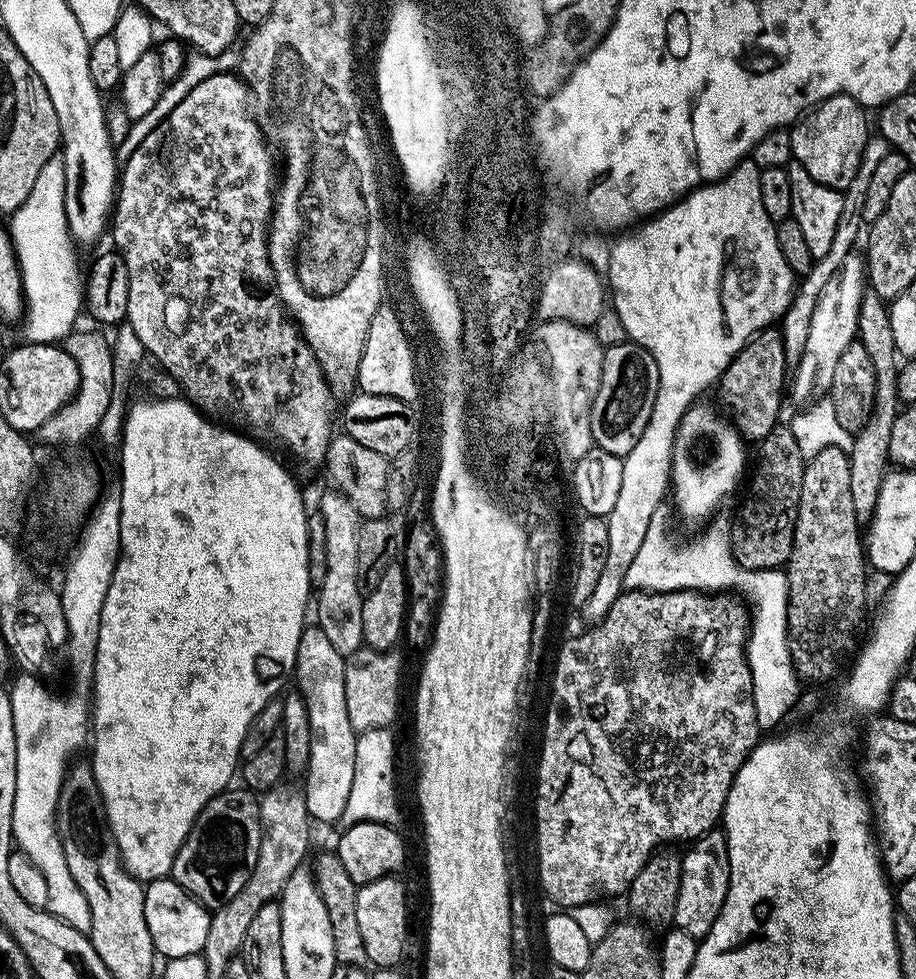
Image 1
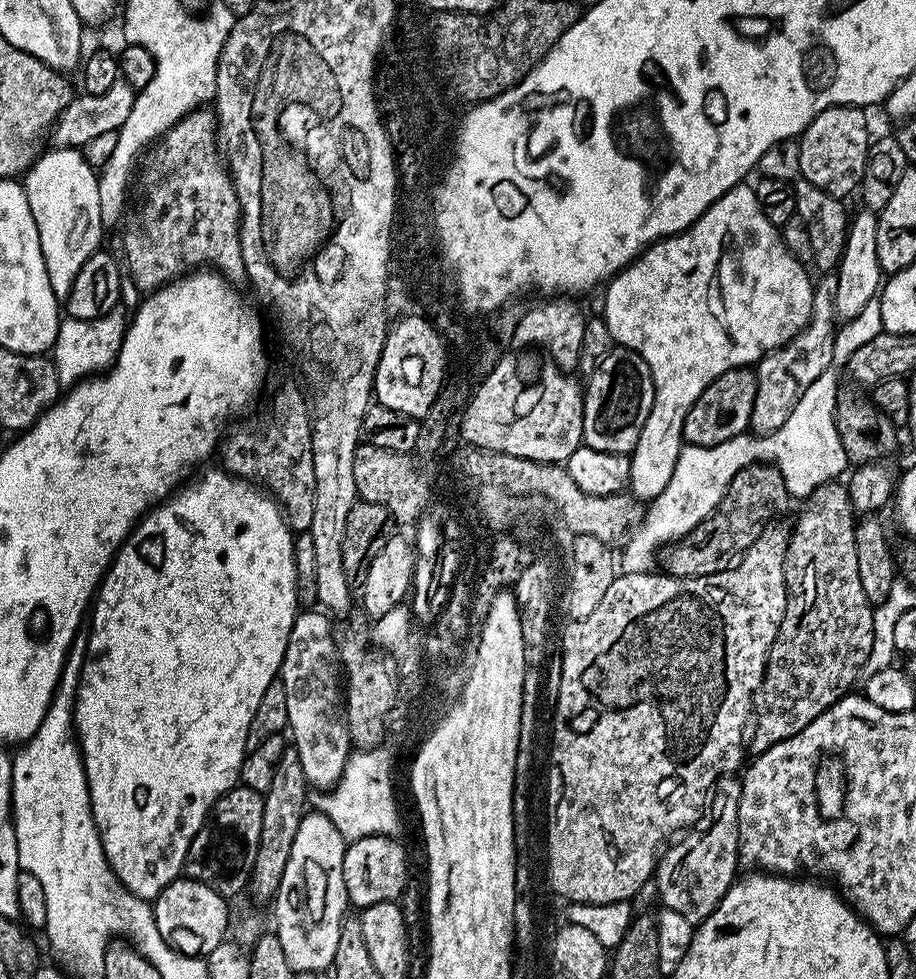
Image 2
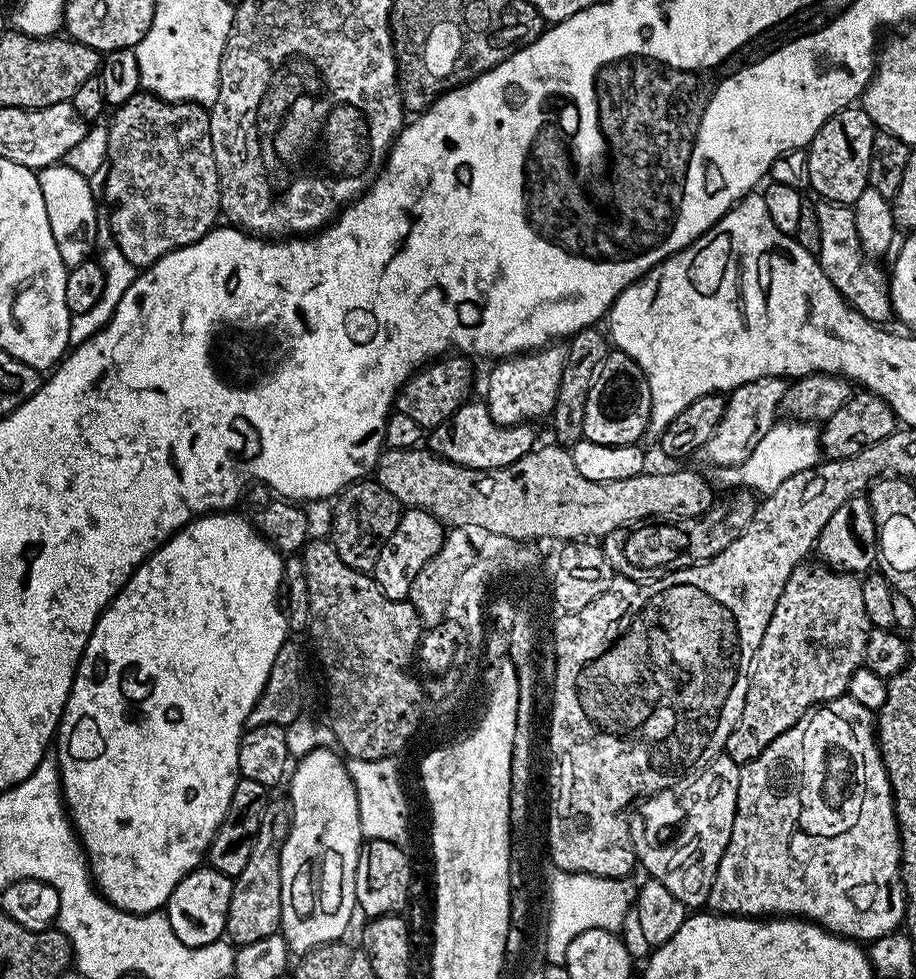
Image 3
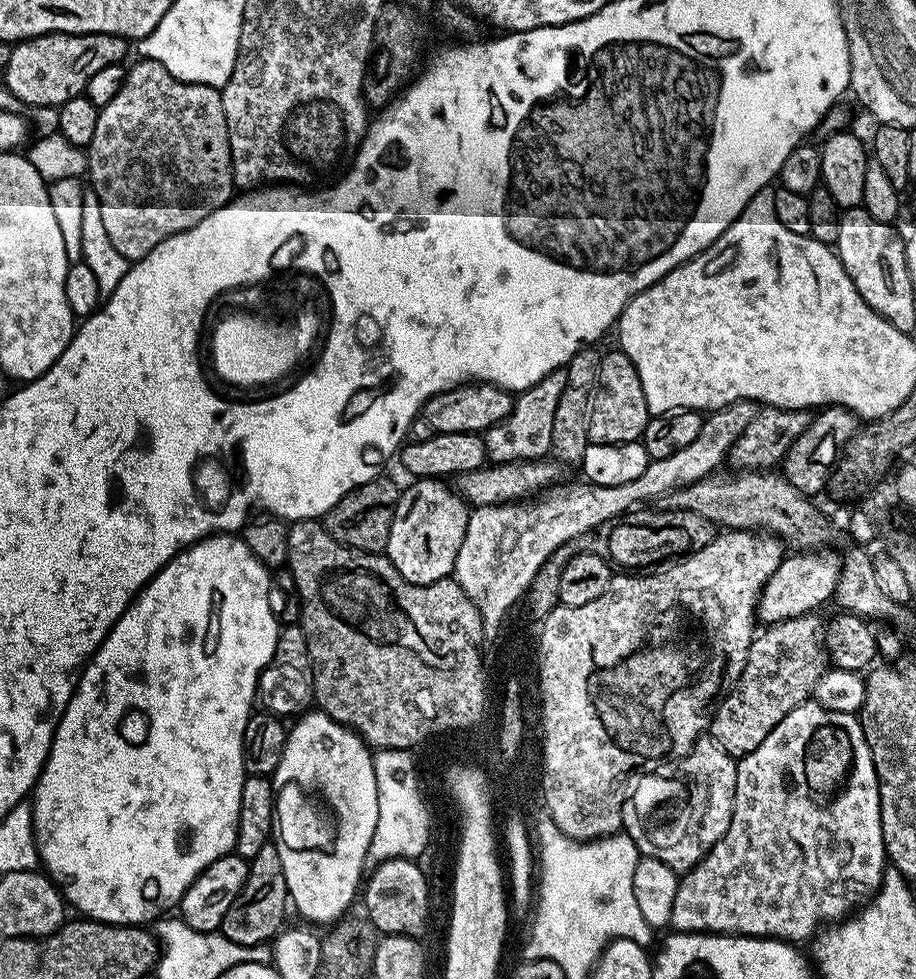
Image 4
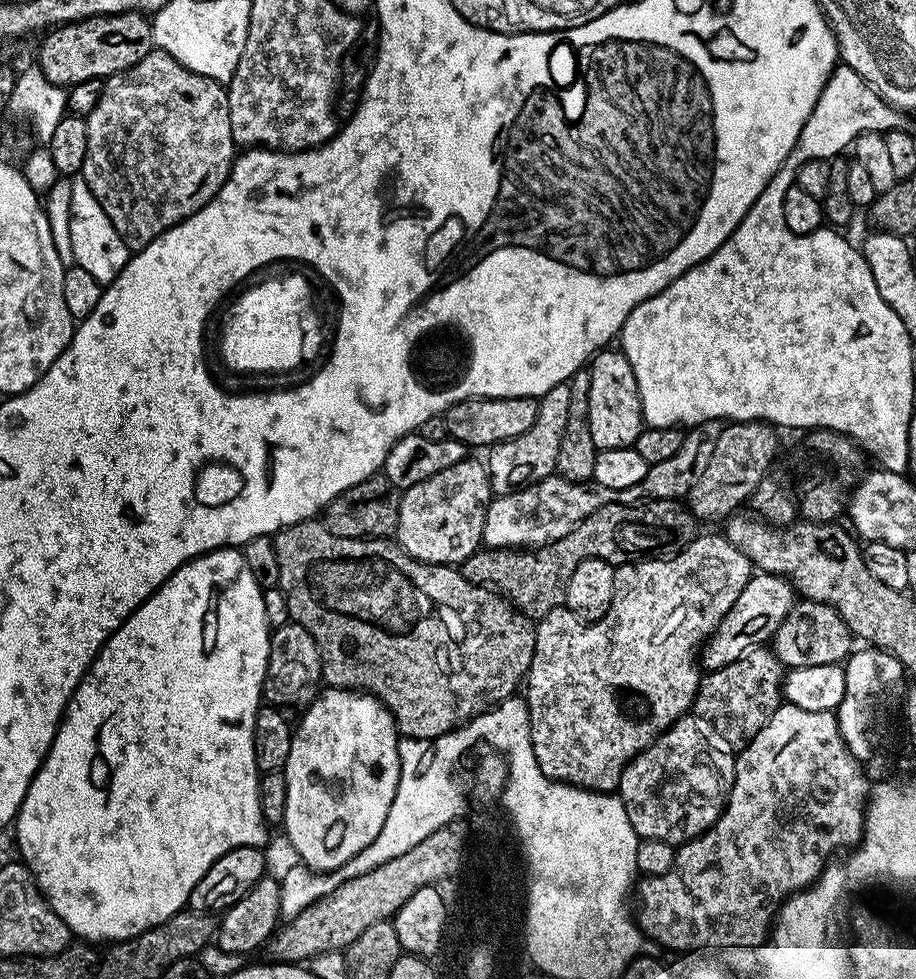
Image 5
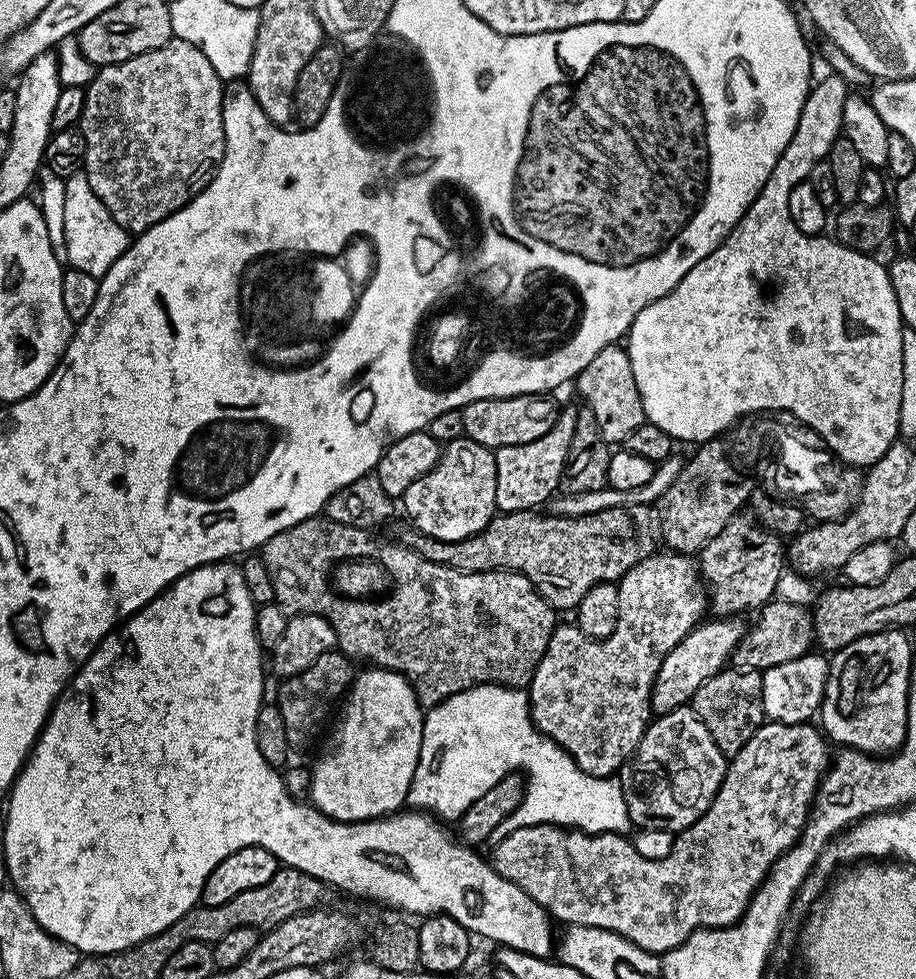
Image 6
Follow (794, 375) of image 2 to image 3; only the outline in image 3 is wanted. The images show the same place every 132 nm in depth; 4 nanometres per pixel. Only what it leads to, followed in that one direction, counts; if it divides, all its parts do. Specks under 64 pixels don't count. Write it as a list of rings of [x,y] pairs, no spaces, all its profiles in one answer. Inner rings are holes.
[[[763,376],[749,384],[743,384],[727,393],[724,402],[724,413],[722,422],[710,434],[710,442],[706,442],[702,449],[705,456],[712,464],[717,464],[717,469],[738,467],[740,463],[746,462],[762,441],[768,431],[777,423],[781,415],[780,403],[782,394],[786,394],[789,381],[783,377]]]

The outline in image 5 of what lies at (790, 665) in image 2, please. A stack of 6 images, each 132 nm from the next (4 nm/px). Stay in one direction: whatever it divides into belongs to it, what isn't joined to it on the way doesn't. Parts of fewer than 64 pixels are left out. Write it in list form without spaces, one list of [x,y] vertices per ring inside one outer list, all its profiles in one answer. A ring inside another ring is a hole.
[[[771,647],[748,649],[737,661],[713,668],[701,679],[696,692],[694,715],[706,726],[714,742],[732,750],[742,749],[780,709],[785,673],[784,665],[780,664]]]

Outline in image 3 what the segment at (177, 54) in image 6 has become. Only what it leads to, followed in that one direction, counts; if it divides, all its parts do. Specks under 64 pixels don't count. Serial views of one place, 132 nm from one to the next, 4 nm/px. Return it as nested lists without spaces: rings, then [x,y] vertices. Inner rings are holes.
[[[143,90],[136,93],[126,104],[119,105],[112,116],[112,122],[107,125],[109,132],[109,148],[104,178],[104,200],[108,203],[108,228],[112,240],[118,246],[118,250],[138,270],[149,268],[158,258],[170,254],[179,248],[190,246],[198,242],[207,232],[217,227],[221,219],[220,211],[220,179],[218,178],[218,162],[214,162],[214,142],[210,142],[210,118],[209,109],[202,104],[191,102],[173,102],[171,100],[159,100]]]

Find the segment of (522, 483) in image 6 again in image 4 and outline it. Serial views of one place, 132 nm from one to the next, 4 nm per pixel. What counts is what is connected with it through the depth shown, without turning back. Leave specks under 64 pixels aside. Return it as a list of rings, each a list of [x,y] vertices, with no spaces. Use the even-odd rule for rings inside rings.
[[[556,368],[542,382],[530,386],[519,393],[512,401],[510,414],[502,422],[490,426],[483,433],[484,455],[493,465],[522,464],[526,460],[543,460],[551,450],[554,414],[557,413],[558,400],[566,387],[566,371]]]

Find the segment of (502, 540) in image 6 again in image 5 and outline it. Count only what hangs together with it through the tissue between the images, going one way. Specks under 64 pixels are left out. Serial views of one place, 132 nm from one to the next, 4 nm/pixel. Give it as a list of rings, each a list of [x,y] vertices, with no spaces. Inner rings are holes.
[[[645,500],[636,504],[610,504],[574,526],[574,530],[556,541],[531,550],[481,547],[462,565],[471,584],[491,586],[511,600],[521,612],[539,618],[561,607],[567,598],[565,581],[587,559],[604,559],[619,566],[632,564],[632,552],[652,546],[676,548],[679,552],[698,535],[698,521],[680,500]]]

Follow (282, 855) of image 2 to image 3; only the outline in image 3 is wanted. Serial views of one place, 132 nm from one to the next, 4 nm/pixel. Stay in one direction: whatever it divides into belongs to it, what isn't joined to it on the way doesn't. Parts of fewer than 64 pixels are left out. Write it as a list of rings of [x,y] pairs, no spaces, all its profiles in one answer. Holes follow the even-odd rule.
[[[269,799],[265,812],[262,814],[262,826],[258,826],[258,838],[254,838],[254,847],[250,853],[250,859],[242,874],[234,877],[232,897],[226,914],[226,926],[224,931],[227,939],[233,945],[243,946],[250,942],[258,942],[267,936],[277,935],[280,927],[280,915],[282,914],[282,846],[292,829],[292,809],[287,799]]]

